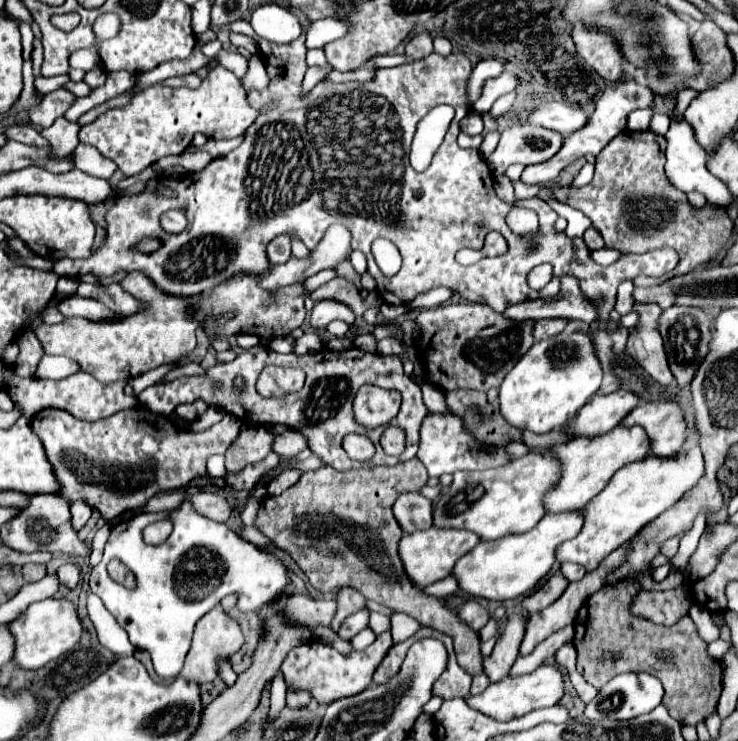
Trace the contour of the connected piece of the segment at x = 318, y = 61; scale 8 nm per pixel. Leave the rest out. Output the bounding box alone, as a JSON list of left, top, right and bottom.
[307,49,327,67]

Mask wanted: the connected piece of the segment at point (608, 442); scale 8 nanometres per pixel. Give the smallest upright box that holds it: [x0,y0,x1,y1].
[543,425,649,513]

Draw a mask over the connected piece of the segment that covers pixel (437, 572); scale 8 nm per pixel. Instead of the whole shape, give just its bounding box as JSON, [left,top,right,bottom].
[399,527,479,589]

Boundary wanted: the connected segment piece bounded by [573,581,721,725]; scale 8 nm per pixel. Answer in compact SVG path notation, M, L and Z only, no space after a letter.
M623 581L623 585L615 585L615 589L605 585L585 601L579 611L583 619L575 621L573 645L577 649L577 671L597 689L621 673L651 673L663 683L663 705L667 705L667 711L683 725L697 725L717 707L721 695L721 663L717 661L715 665L715 659L707 655L707 643L703 639L699 661L699 633L689 615L671 627L633 617L629 613L629 601L637 591L639 585L635 581Z

